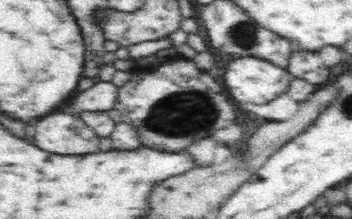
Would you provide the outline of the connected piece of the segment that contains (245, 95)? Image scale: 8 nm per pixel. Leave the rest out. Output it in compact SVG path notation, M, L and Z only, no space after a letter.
M257 57L234 59L224 70L223 78L237 101L258 105L288 94L294 80L288 69Z

